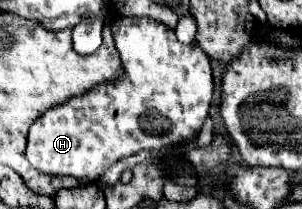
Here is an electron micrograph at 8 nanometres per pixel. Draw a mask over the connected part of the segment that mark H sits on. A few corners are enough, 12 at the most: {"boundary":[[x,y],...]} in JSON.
{"boundary":[[114,18],[122,74],[48,108],[32,168],[98,182],[200,134],[210,58]]}

